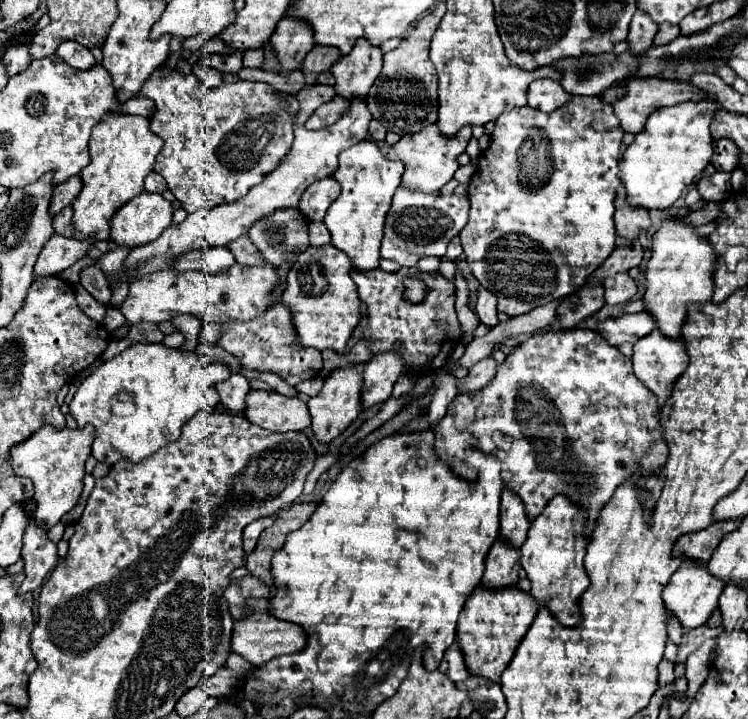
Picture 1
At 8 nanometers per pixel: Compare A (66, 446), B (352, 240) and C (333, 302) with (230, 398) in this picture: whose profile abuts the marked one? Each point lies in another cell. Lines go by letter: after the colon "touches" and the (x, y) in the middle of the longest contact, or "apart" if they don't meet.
A: apart
B: apart
C: apart

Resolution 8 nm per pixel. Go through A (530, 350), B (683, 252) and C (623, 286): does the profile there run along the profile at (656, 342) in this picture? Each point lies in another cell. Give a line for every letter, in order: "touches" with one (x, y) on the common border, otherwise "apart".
A: touches (643, 383)
B: touches (667, 335)
C: apart

